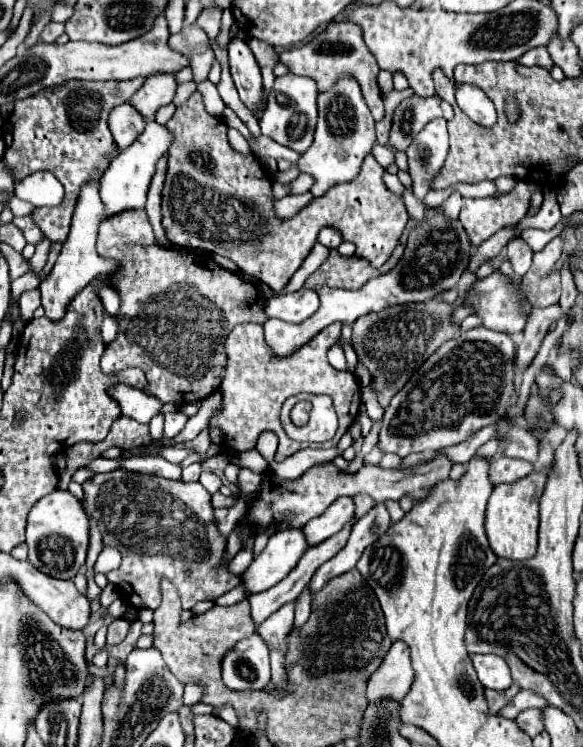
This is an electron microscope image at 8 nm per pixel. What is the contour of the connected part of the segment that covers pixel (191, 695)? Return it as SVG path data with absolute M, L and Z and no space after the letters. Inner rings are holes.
M187 684L185 686L185 698L183 698L183 702L185 704L197 704L199 702L199 698L201 698L201 694L203 694L203 690L199 688L199 686L195 686L195 684Z

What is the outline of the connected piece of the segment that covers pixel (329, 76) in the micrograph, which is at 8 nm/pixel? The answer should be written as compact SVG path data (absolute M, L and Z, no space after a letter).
M329 22L327 28L321 34L317 34L317 38L313 38L311 42L307 42L305 46L283 50L279 54L279 62L285 64L291 74L313 78L317 82L317 88L321 92L329 90L333 86L333 82L339 76L343 76L343 74L349 74L349 76L357 78L363 98L367 102L373 118L375 120L383 118L383 112L385 112L383 110L383 98L381 98L381 92L379 92L379 86L377 86L379 66L377 66L377 60L373 58L371 50L365 46L363 32L359 30L357 24L353 24L353 22L343 22L343 24Z

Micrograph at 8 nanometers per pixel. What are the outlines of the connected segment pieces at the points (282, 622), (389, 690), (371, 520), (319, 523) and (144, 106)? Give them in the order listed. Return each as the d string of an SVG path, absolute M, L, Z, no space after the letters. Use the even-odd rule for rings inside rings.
M289 602L281 606L275 614L271 614L261 626L255 628L255 632L263 638L263 642L269 646L271 654L271 670L273 670L273 684L283 684L285 680L285 640L293 628L293 610L295 602Z
M395 642L381 666L371 674L367 682L367 702L373 704L377 700L393 700L401 702L409 692L413 682L413 668L409 658L409 646L403 642Z
M375 504L359 522L355 522L345 548L315 572L315 576L311 578L311 592L321 590L321 586L325 586L331 578L355 568L363 550L377 542L377 538L381 538L381 534L385 534L389 526L391 518L385 504Z
M349 496L337 498L337 502L333 502L333 506L329 506L325 510L325 514L309 520L303 530L305 530L305 540L309 542L309 548L331 538L333 534L337 534L347 522L349 518L353 518L355 514L355 504Z
M153 74L145 80L141 90L129 98L127 104L131 104L147 122L155 120L157 108L169 104L173 100L177 82L173 74Z

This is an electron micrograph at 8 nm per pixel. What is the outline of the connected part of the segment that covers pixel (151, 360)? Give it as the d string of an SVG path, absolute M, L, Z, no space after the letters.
M127 210L109 220L103 220L97 236L97 252L99 256L113 258L117 262L115 276L111 276L111 288L121 298L119 312L115 314L117 322L121 324L121 332L105 348L101 356L101 368L103 372L117 372L139 366L147 376L147 386L143 392L155 396L163 404L173 402L183 406L189 402L199 402L209 394L213 394L221 386L225 376L227 334L237 324L243 322L259 322L259 324L267 322L267 314L263 312L265 298L255 284L245 282L241 276L217 266L215 262L203 260L193 252L157 246L145 210Z

